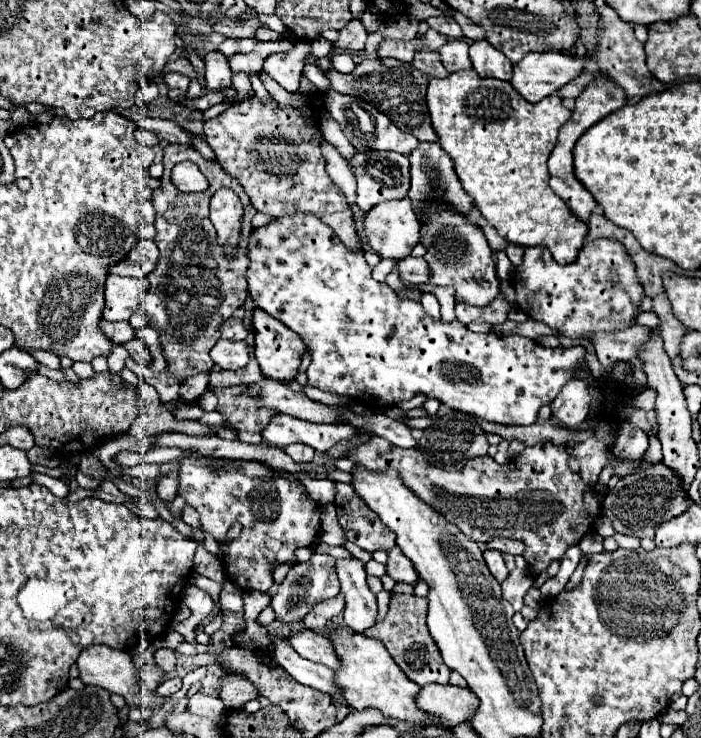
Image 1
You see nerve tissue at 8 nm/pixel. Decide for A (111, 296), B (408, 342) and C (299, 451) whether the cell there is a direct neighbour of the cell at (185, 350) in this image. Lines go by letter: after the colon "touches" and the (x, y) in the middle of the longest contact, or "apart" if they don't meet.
A: touches (143, 293)
B: touches (247, 263)
C: apart

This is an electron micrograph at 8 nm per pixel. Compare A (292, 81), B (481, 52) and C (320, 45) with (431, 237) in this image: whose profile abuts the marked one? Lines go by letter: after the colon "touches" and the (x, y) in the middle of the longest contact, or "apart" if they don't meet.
A: apart
B: apart
C: apart

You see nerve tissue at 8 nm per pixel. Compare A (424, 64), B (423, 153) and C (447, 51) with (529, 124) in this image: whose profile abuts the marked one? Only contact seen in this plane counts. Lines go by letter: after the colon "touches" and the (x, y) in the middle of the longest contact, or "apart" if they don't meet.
A: touches (439, 77)
B: touches (456, 173)
C: touches (460, 70)

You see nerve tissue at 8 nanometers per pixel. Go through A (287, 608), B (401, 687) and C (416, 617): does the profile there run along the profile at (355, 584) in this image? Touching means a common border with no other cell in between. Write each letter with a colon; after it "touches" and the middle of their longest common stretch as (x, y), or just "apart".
A: touches (336, 575)
B: touches (354, 630)
C: touches (368, 627)

